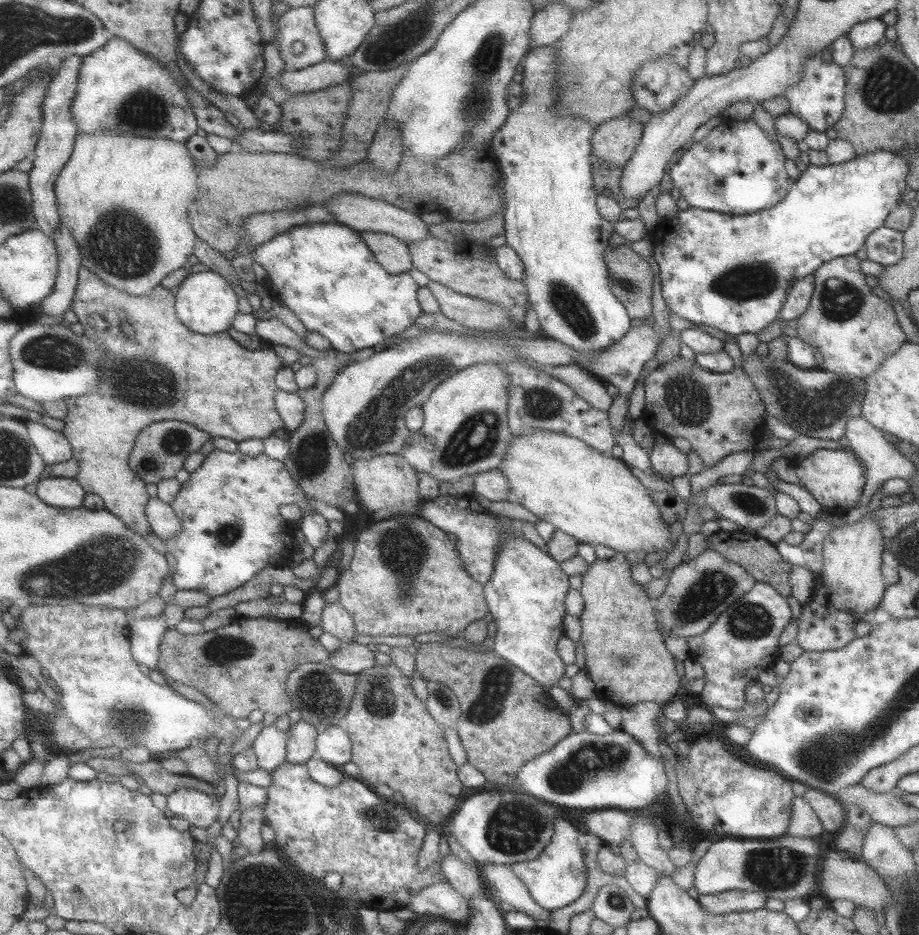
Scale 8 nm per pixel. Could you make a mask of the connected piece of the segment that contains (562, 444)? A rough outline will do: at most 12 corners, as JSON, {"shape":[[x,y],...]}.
{"shape":[[514,435],[515,501],[581,543],[673,546],[629,466],[579,437]]}

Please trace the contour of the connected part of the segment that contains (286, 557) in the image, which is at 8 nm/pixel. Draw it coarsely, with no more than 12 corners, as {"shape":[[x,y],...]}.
{"shape":[[215,449],[172,507],[177,589],[215,598],[290,562],[284,461]]}

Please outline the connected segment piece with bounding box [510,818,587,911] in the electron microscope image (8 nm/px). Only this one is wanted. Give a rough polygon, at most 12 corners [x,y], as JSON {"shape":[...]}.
{"shape":[[562,818],[535,860],[510,865],[551,911],[587,886],[583,829]]}

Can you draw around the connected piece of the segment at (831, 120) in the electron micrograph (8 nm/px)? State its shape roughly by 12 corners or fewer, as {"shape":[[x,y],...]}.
{"shape":[[821,52],[784,92],[789,112],[824,132],[844,107],[845,68]]}

